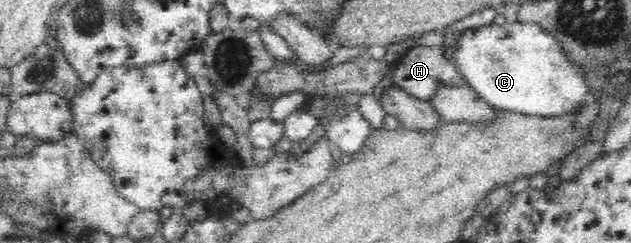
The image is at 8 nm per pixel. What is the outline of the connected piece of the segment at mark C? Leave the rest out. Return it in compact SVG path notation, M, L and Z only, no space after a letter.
M520 21L490 23L462 30L452 55L454 69L491 107L519 114L565 114L586 96L588 85L580 70L568 64L558 41L546 34L539 24Z

